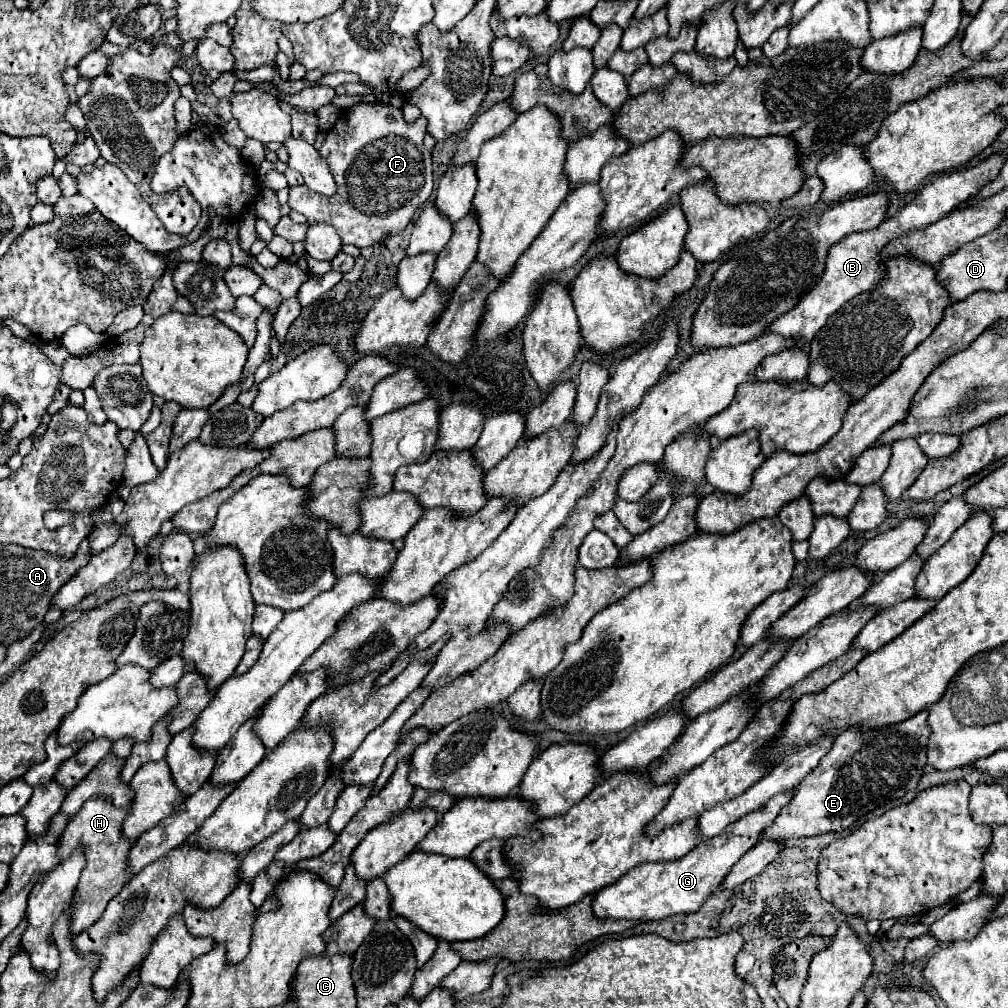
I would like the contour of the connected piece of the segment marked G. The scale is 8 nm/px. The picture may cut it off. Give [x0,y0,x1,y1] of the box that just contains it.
[594,792,792,920]

